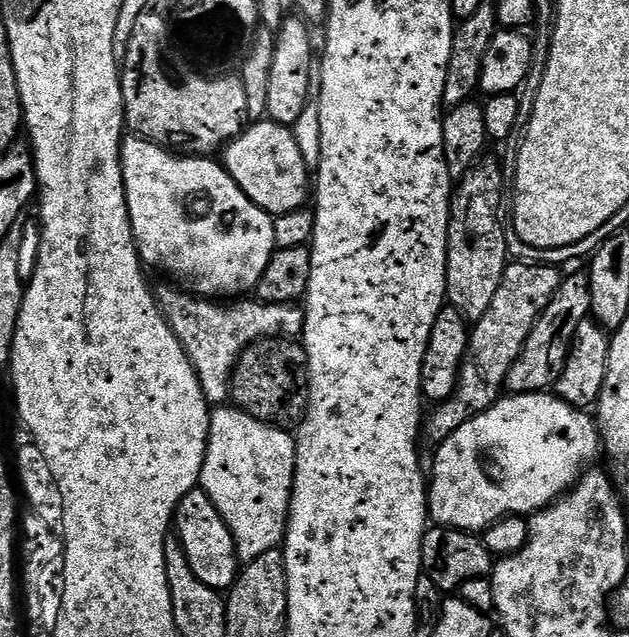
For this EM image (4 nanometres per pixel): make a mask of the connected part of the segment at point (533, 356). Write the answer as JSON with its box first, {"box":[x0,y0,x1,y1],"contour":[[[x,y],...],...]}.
{"box":[504,272,592,395],"contour":[[[577,272],[570,276],[566,275],[562,284],[554,294],[549,306],[530,331],[529,338],[522,346],[521,354],[517,361],[509,368],[504,387],[508,393],[519,395],[521,393],[533,393],[546,391],[559,380],[564,370],[567,355],[570,352],[570,343],[574,339],[577,326],[588,319],[591,311],[592,292],[591,283],[587,273]]]}

